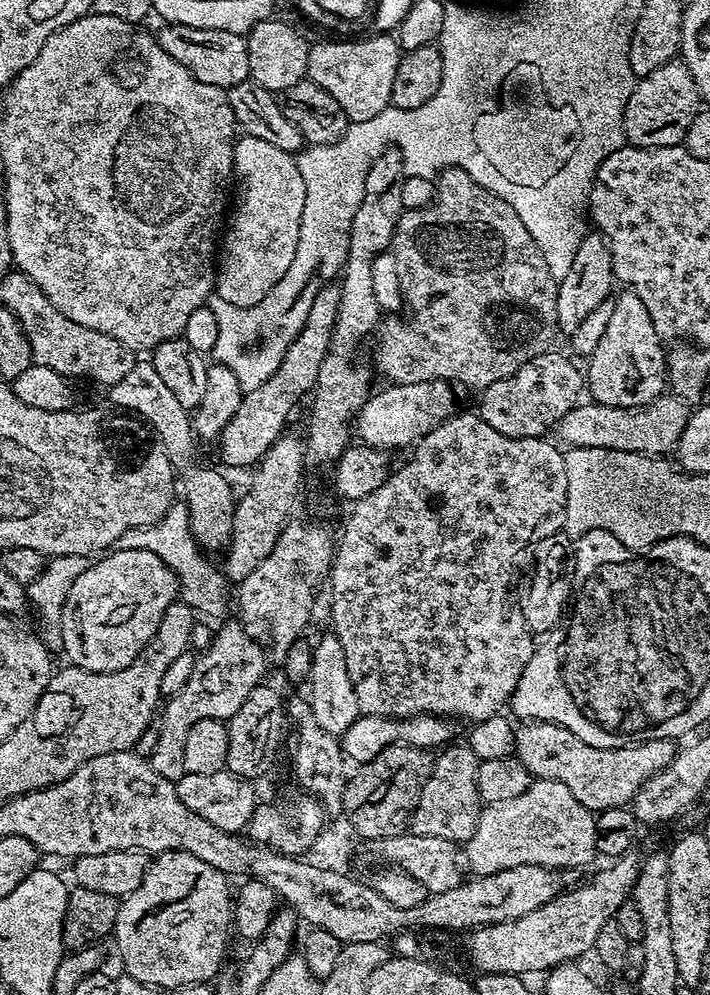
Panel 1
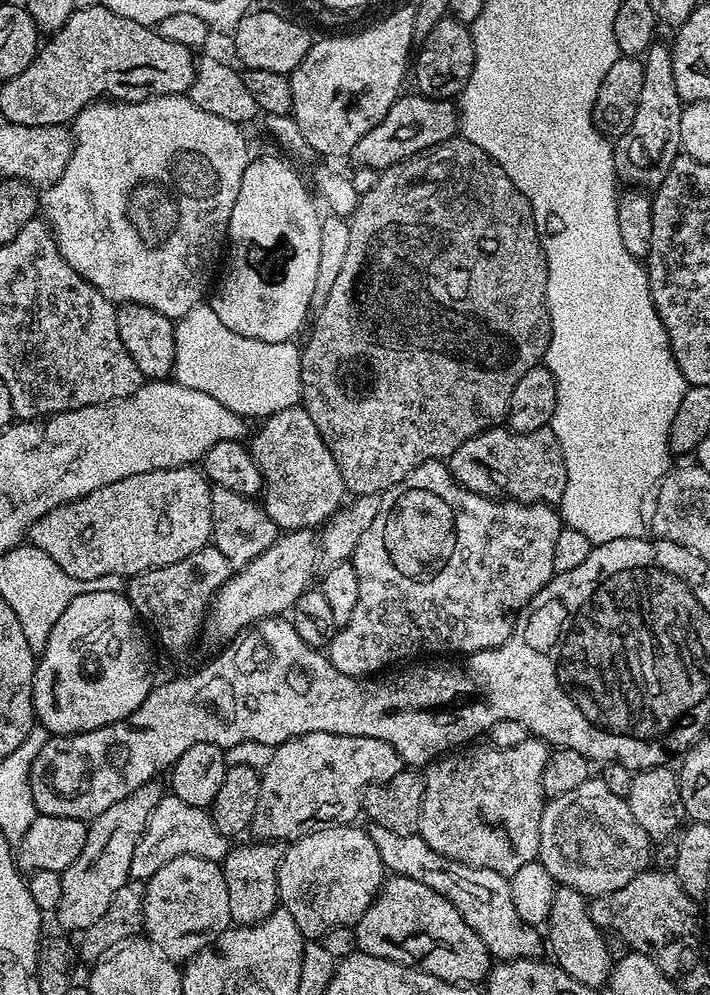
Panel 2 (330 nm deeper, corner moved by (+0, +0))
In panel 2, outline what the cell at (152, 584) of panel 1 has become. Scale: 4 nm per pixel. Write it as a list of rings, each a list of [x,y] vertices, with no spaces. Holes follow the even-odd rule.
[[[101,591],[76,597],[54,624],[45,650],[36,661],[32,705],[38,724],[52,736],[73,736],[110,726],[134,714],[154,687],[152,648],[148,645],[147,635],[145,625],[125,593]]]

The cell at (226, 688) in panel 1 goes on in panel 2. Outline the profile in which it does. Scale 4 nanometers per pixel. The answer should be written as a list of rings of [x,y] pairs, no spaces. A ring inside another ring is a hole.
[[[159,783],[143,784],[134,790],[122,802],[114,802],[110,810],[98,814],[88,824],[86,846],[82,846],[82,854],[70,862],[68,869],[60,873],[60,901],[54,910],[54,917],[65,928],[63,931],[83,933],[106,910],[110,910],[110,902],[118,890],[130,880],[130,862],[134,862],[134,846],[142,838],[146,830],[146,822],[158,806],[162,795]]]

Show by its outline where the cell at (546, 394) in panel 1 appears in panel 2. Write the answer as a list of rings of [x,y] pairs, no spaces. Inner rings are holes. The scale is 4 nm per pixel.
[[[504,426],[488,428],[482,434],[462,442],[462,446],[458,446],[458,450],[454,450],[454,454],[447,457],[446,463],[452,471],[452,476],[461,486],[480,496],[518,500],[522,504],[556,506],[566,490],[566,462],[562,446],[552,433],[551,427],[539,428],[533,432],[514,432]]]

